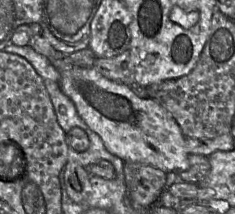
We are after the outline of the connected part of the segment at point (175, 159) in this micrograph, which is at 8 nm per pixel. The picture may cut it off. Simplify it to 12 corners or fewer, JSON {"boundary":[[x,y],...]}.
{"boundary":[[29,45],[106,149],[168,172],[190,168],[186,137],[156,100]]}

